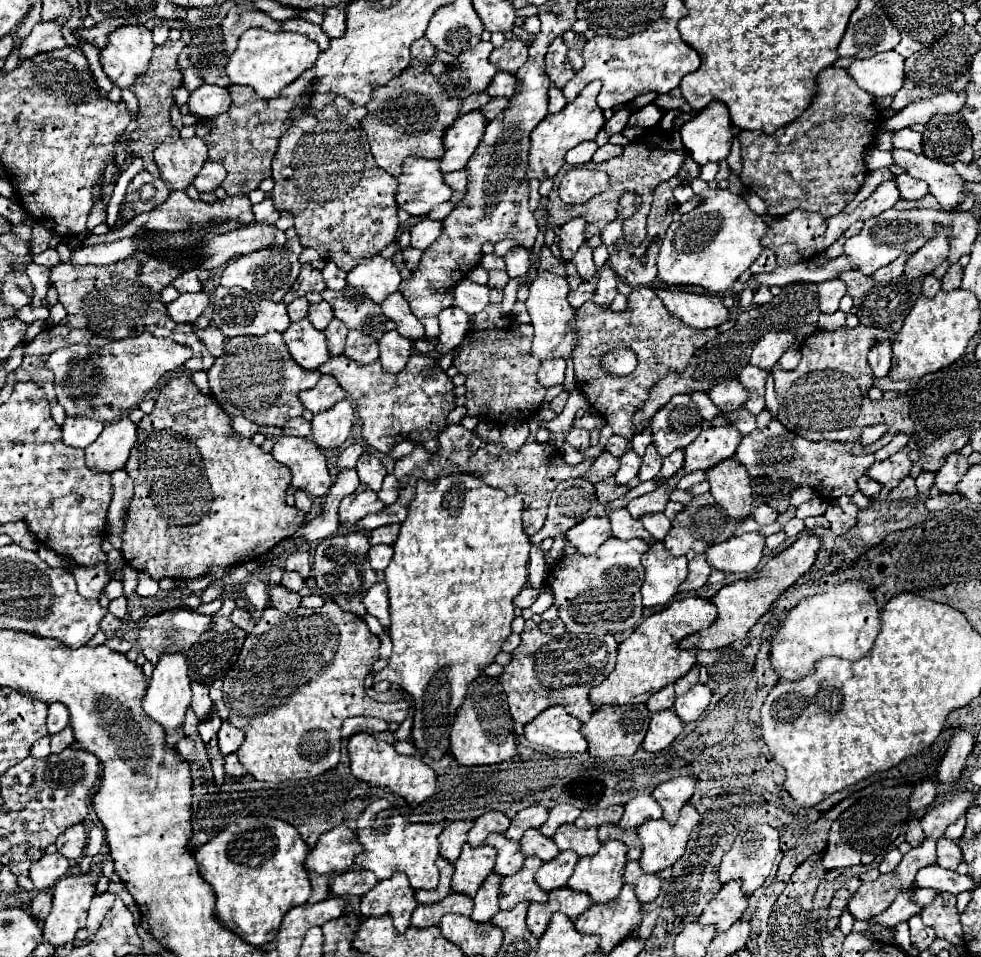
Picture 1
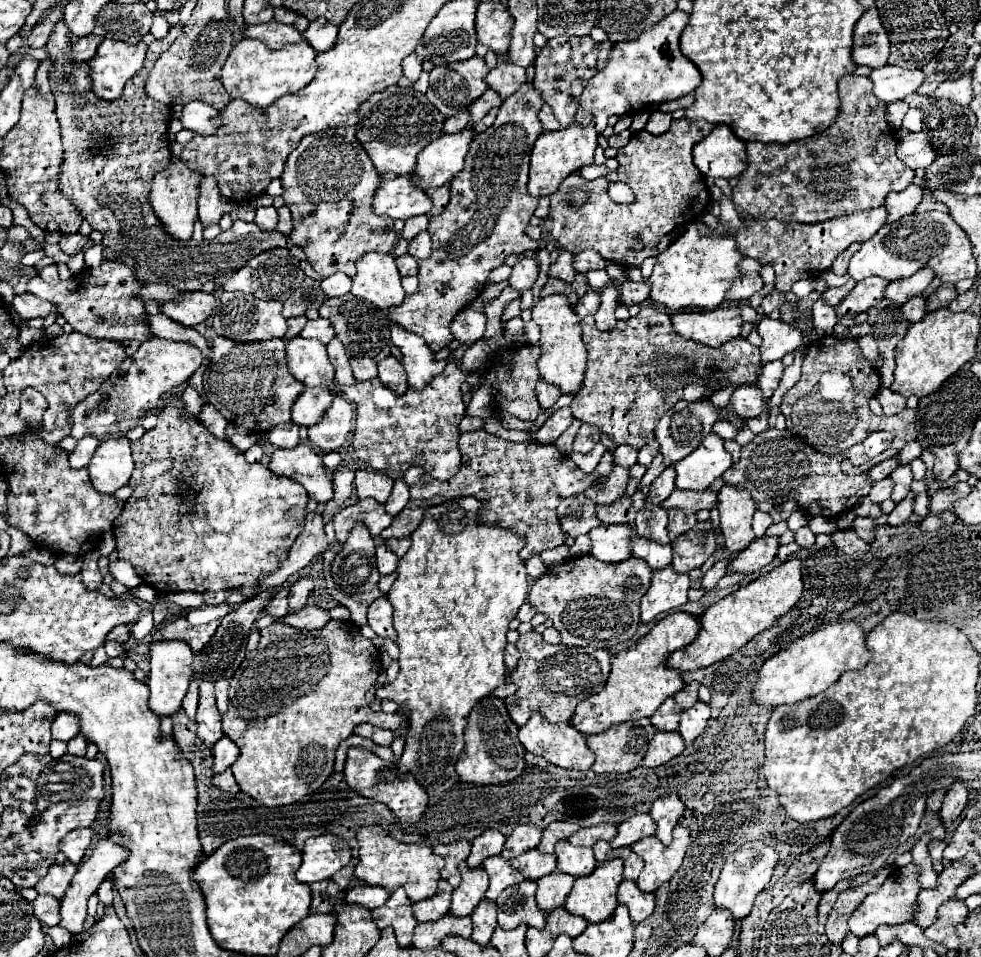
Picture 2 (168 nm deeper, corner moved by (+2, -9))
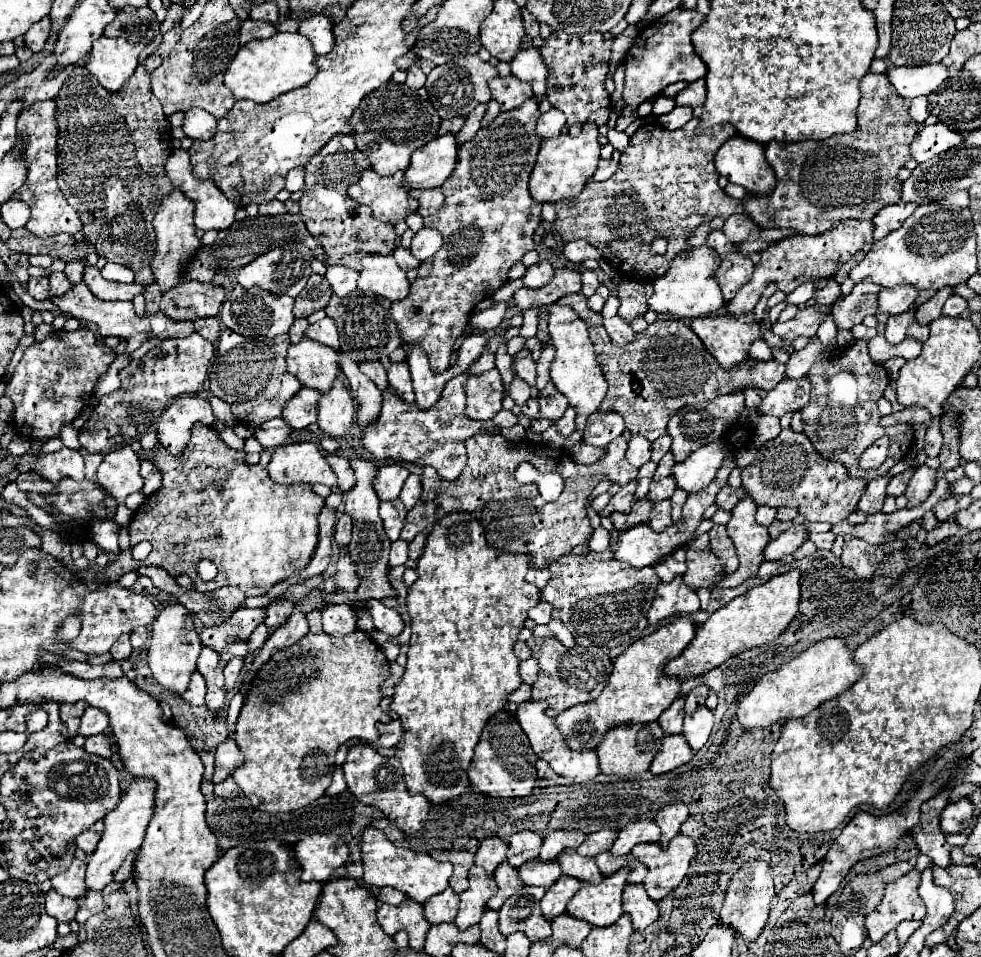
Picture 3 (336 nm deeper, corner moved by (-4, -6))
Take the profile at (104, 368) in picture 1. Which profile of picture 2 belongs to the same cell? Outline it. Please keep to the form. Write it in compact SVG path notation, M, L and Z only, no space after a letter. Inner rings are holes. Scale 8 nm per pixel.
M148 339L138 351L124 359L114 371L114 375L104 383L104 391L96 391L88 395L82 403L76 405L72 413L72 431L70 435L78 441L86 435L94 435L96 439L106 439L114 435L122 435L128 429L134 429L140 419L156 409L158 399L170 389L184 385L194 371L202 365L204 357L198 347L182 341L166 341L166 339Z

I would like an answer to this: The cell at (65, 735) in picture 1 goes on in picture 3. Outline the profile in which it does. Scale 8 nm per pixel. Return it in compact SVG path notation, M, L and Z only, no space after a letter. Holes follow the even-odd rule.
M96 734L96 736L88 736L86 742L84 742L84 748L86 752L92 752L92 754L98 754L102 758L110 758L110 740L104 736L104 734Z

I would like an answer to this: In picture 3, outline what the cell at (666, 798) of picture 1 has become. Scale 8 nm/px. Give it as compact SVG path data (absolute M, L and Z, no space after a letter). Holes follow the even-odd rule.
M678 802L678 804L666 804L658 810L656 814L656 824L660 826L662 830L662 836L660 836L660 844L666 848L670 844L670 840L678 834L680 830L680 824L686 822L688 818L688 808L686 804Z

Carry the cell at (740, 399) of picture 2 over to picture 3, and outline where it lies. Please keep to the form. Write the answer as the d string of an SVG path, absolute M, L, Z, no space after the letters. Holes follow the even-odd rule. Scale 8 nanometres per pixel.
M782 380L776 388L768 390L762 398L758 412L770 416L784 416L786 412L800 410L810 400L810 384L804 380Z

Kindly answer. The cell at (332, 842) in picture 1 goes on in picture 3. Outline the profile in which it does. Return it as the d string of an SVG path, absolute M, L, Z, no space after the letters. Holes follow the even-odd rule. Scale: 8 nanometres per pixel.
M312 834L294 846L294 856L300 860L302 880L324 882L348 860L350 850L336 834Z

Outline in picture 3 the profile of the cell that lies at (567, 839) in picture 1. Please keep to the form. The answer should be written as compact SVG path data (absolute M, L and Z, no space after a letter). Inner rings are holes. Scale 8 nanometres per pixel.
M566 848L564 852L560 852L558 856L558 864L562 868L562 874L566 876L574 876L578 880L584 880L584 882L600 882L602 880L602 874L594 862L594 858L588 858L588 856L580 856L576 850L572 848Z

